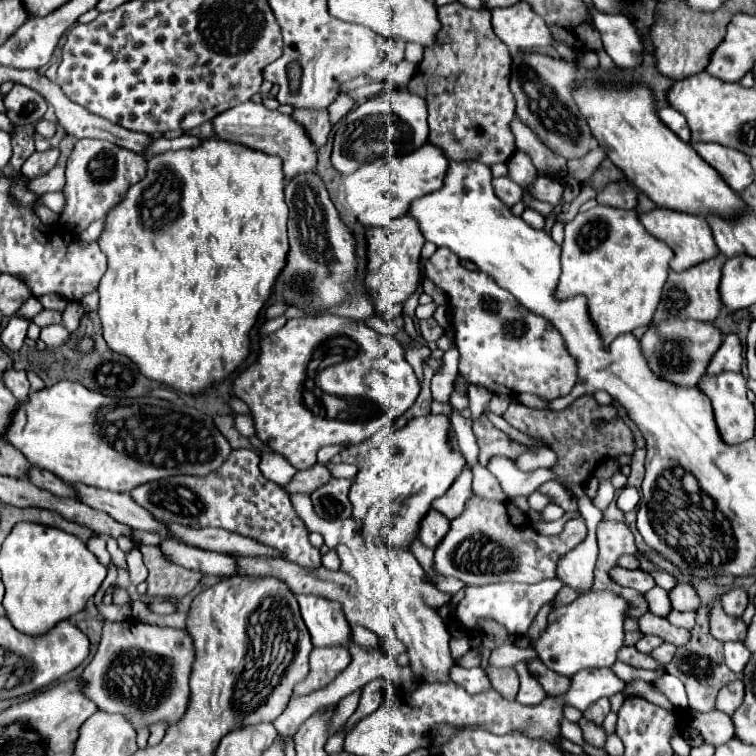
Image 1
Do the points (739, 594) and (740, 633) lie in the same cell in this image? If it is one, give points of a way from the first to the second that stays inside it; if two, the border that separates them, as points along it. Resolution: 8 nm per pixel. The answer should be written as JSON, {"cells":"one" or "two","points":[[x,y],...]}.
{"cells":"two","points":[[721,600],[722,607],[724,608],[726,615],[741,617]]}

